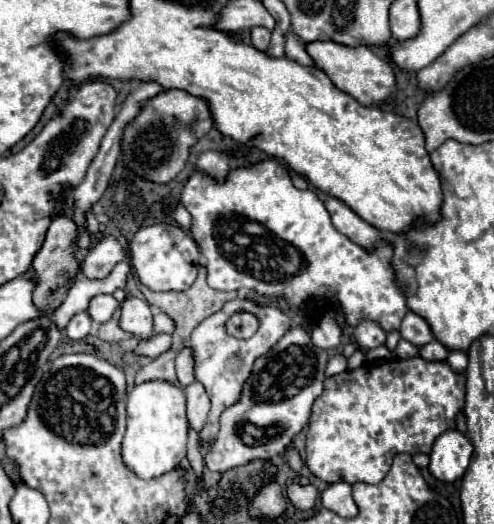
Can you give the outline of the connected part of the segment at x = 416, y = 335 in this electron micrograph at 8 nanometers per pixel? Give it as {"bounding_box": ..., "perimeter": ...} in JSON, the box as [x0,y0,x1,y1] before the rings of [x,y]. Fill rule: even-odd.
{"bounding_box":[400,312,434,348],"perimeter":[[[408,312],[406,318],[402,320],[400,336],[402,336],[404,340],[412,342],[412,344],[418,346],[418,348],[422,348],[424,344],[428,344],[428,342],[434,340],[432,330],[430,330],[430,326],[426,324],[426,320],[420,318],[420,316],[414,314],[414,312]]]}

